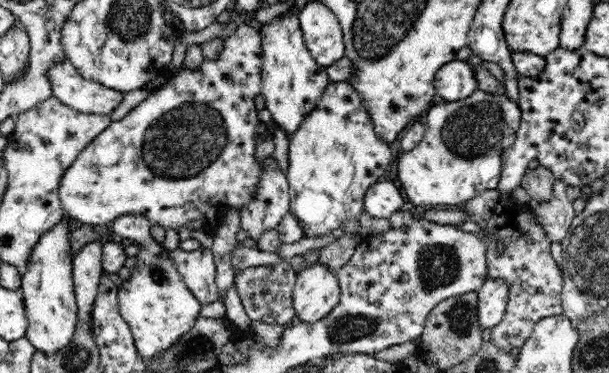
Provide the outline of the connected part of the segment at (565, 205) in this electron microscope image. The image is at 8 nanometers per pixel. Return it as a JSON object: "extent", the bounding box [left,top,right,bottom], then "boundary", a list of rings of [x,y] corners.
{"extent":[533,179,577,243],"boundary":[[[556,179],[552,196],[544,202],[539,202],[539,206],[533,211],[551,243],[564,242],[573,217],[577,215],[565,191],[567,185],[560,179]]]}

